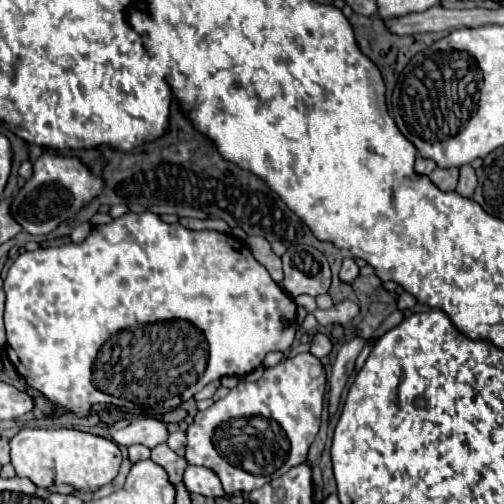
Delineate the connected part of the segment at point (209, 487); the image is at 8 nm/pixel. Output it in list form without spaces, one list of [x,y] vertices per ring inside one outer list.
[[[187,466],[183,474],[183,484],[187,486],[189,492],[197,492],[203,496],[223,496],[225,494],[219,478],[203,466]]]

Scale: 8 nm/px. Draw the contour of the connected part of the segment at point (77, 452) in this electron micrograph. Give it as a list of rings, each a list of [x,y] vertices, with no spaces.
[[[25,428],[11,438],[11,464],[15,466],[17,476],[29,478],[39,488],[69,484],[77,492],[95,492],[101,486],[111,484],[117,476],[121,466],[121,450],[113,440],[79,430]]]

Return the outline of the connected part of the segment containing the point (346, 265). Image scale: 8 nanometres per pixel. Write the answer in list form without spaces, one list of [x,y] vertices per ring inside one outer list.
[[[347,256],[347,258],[343,260],[343,268],[341,268],[339,276],[341,276],[343,282],[349,282],[349,284],[359,276],[359,266],[357,266],[357,262],[355,262],[353,256]]]

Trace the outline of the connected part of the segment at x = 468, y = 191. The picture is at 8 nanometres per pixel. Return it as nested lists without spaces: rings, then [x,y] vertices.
[[[465,164],[459,168],[459,184],[457,184],[457,192],[465,198],[471,198],[473,192],[475,192],[475,186],[477,186],[477,176],[475,176],[475,170],[471,164]]]

